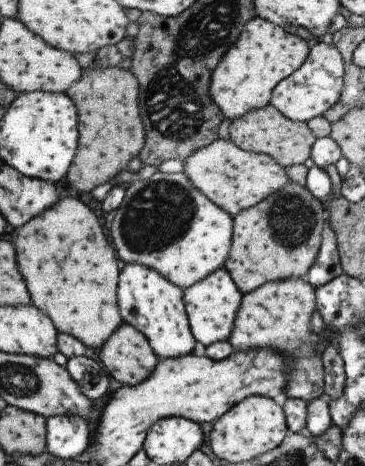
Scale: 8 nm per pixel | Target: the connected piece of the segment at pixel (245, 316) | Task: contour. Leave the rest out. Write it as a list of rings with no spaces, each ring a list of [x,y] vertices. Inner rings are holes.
[[[286,278],[264,282],[261,286],[241,295],[233,326],[227,342],[235,351],[269,347],[290,358],[290,378],[284,390],[287,397],[310,400],[323,397],[323,369],[321,348],[315,342],[315,334],[309,330],[309,318],[315,310],[315,287],[304,278]]]

